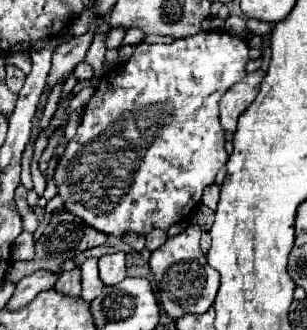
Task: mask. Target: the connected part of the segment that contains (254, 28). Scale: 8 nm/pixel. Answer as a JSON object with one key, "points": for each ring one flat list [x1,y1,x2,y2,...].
{"points":[[248,19,246,21,246,27,248,27,248,33,250,35,258,35,258,37,270,35,270,31,272,31,272,25,270,23,264,23,260,19]]}

